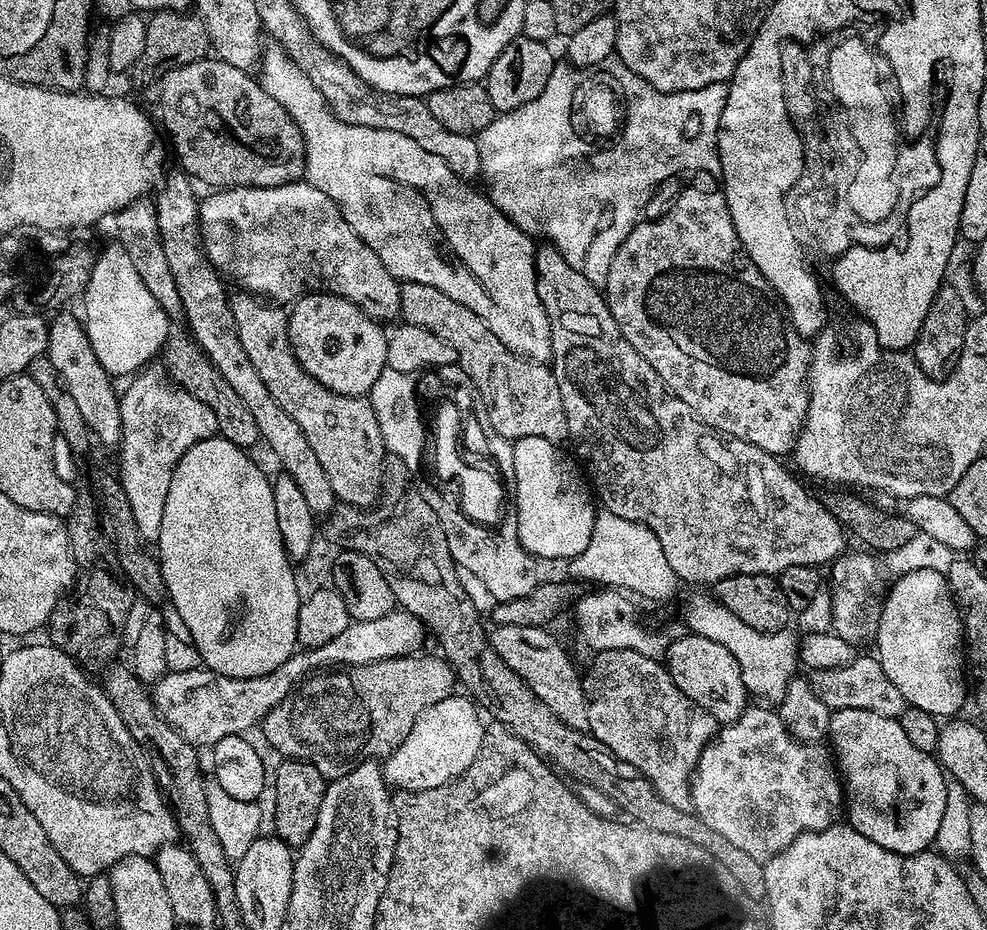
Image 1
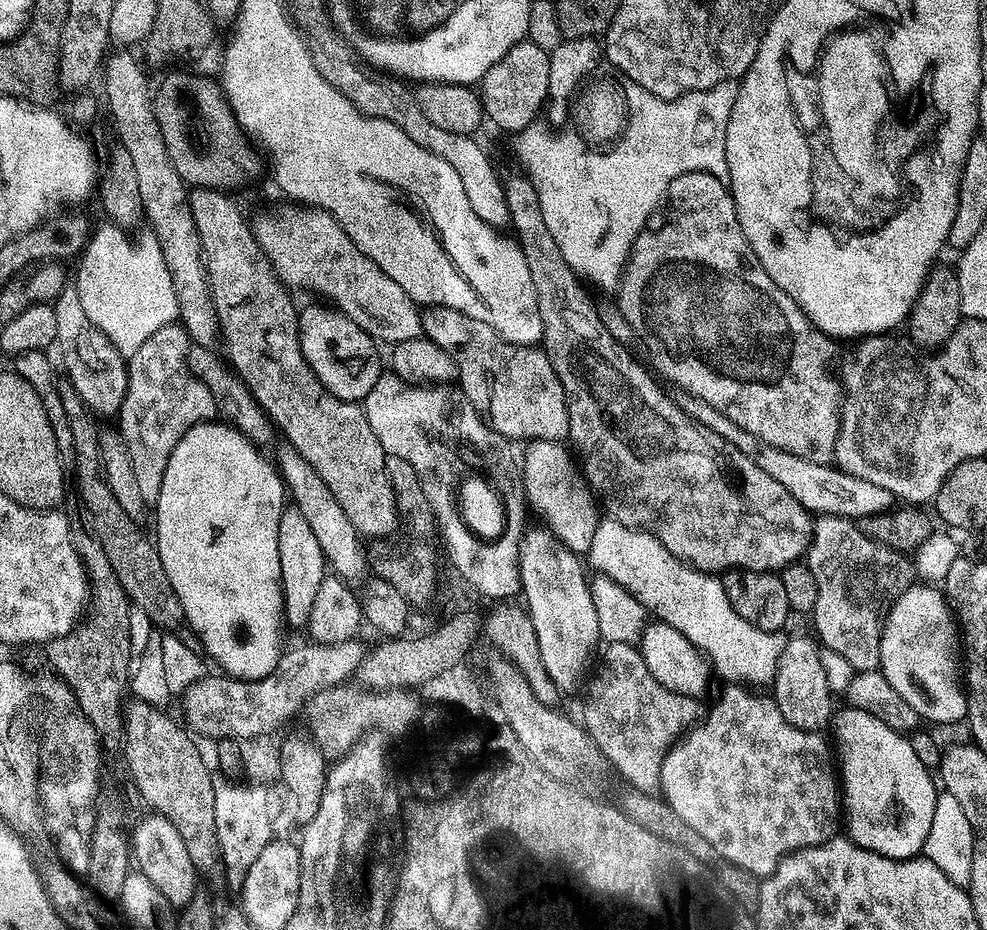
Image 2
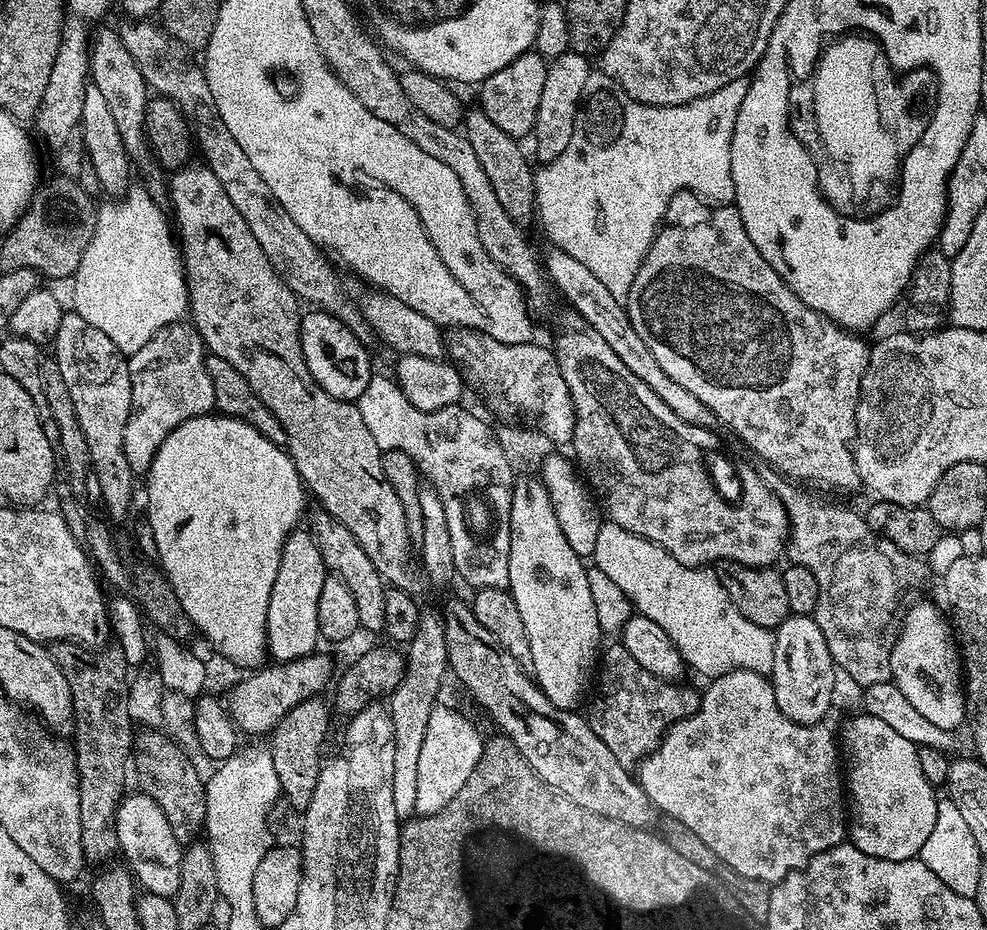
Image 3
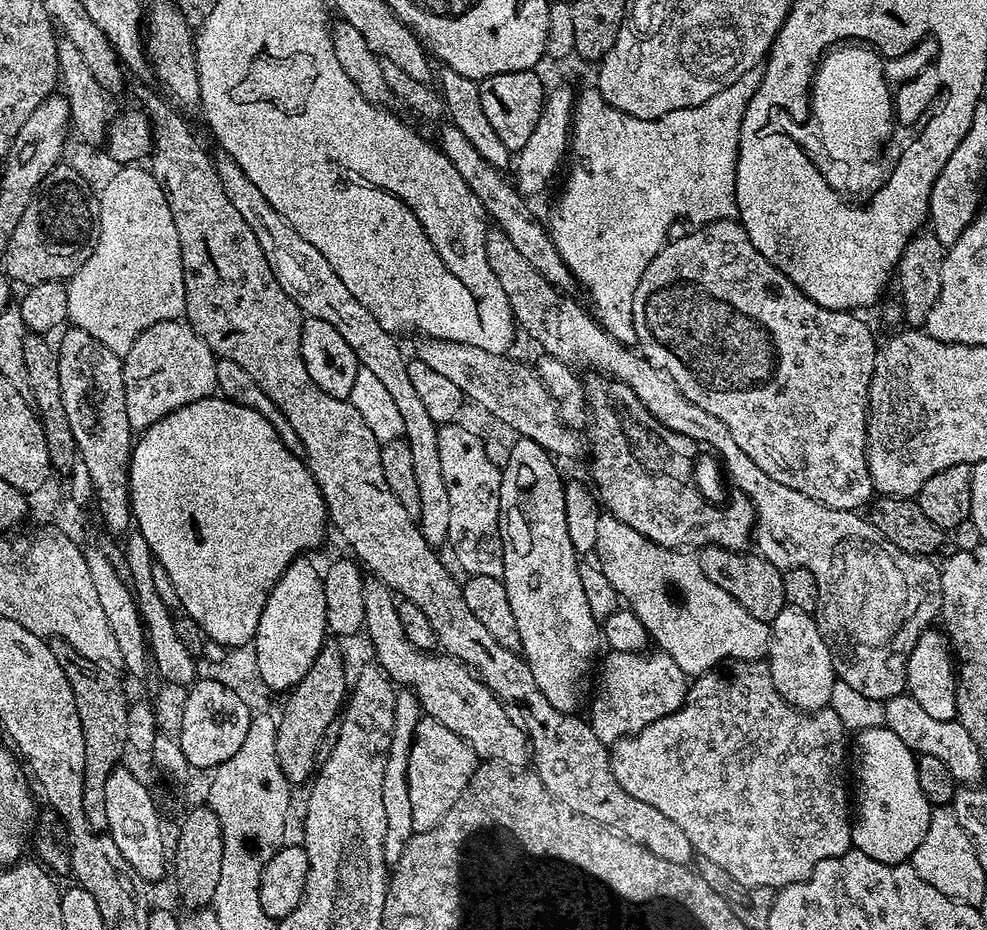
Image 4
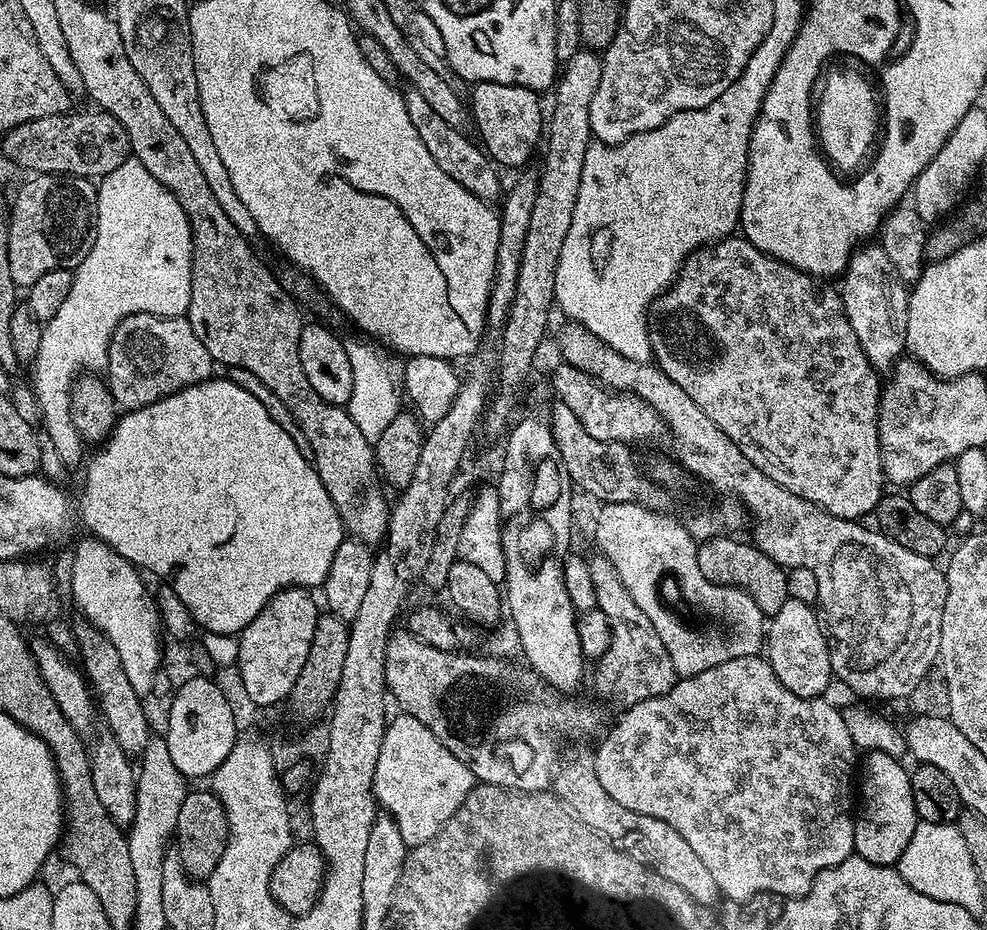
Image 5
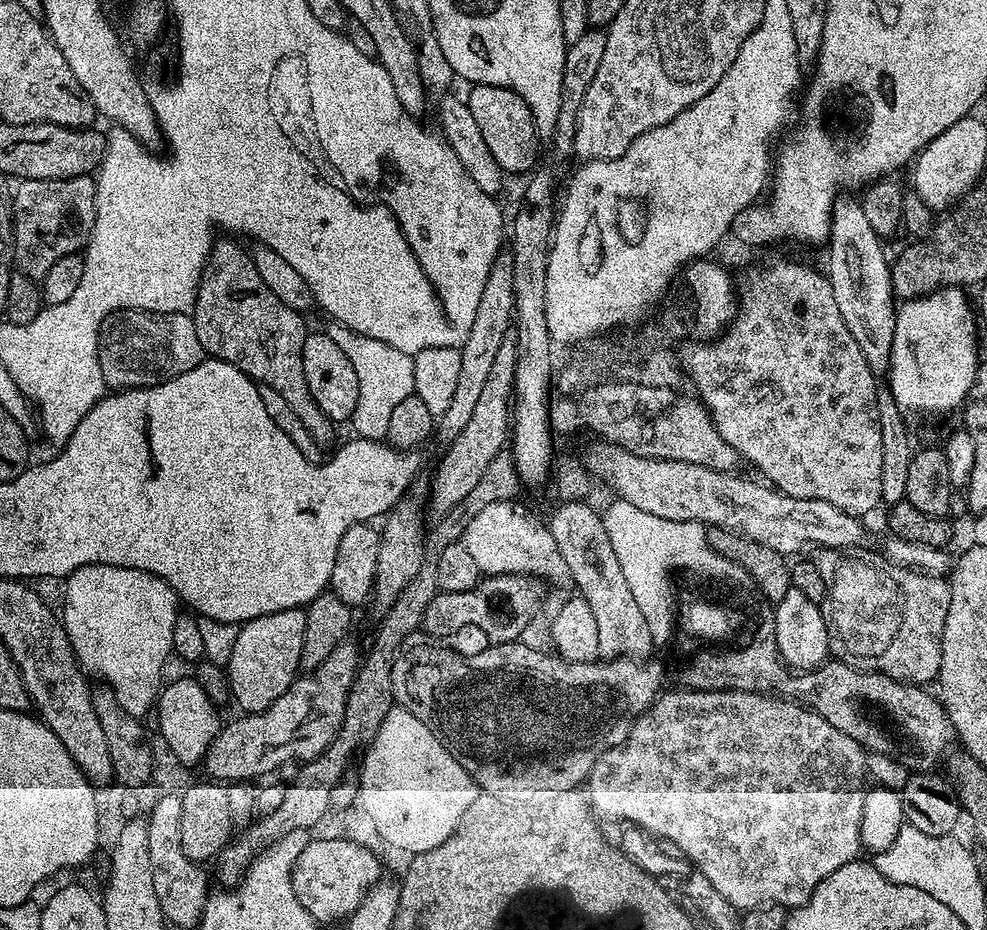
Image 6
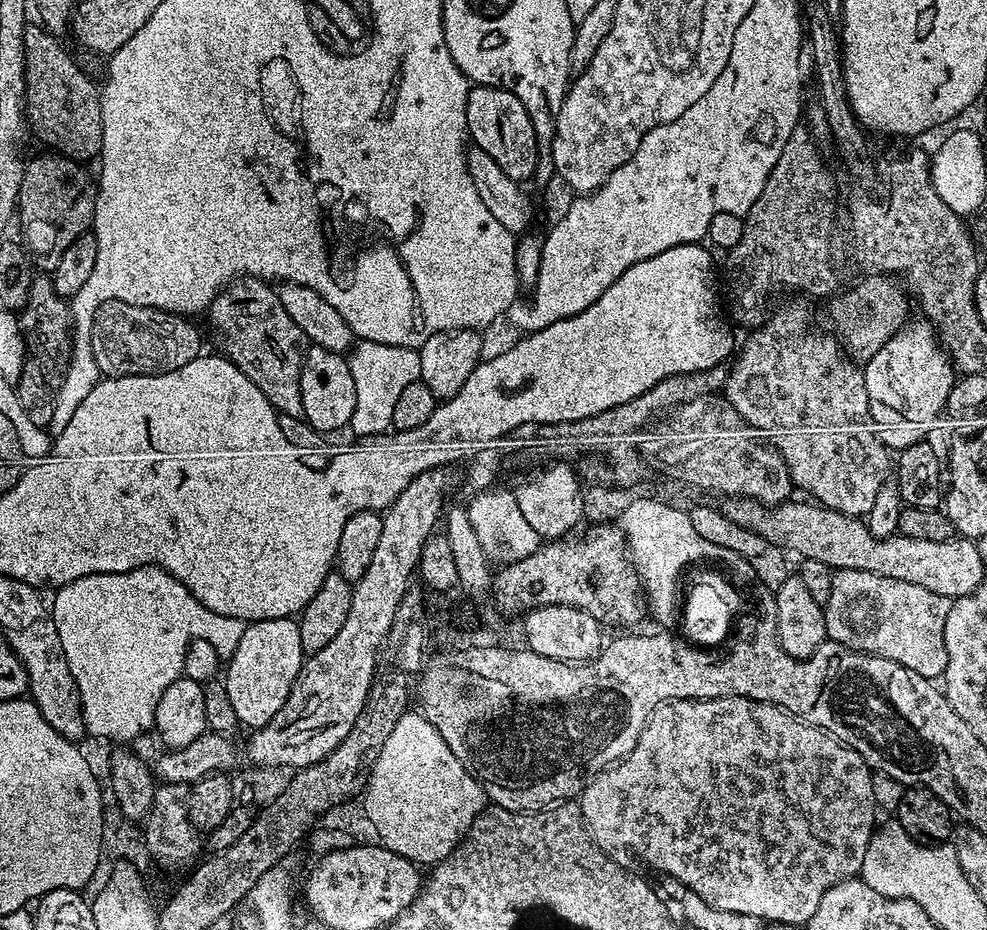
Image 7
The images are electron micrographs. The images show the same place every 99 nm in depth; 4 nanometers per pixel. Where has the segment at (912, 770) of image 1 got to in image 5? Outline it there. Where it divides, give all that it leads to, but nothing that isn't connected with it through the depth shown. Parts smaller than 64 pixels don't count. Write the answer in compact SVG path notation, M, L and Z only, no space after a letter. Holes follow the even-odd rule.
M869 751L863 760L864 769L858 772L859 815L855 817L854 852L866 858L866 862L896 866L902 858L902 850L906 850L910 838L914 838L918 823L914 794L910 790L910 772L899 759L884 752Z

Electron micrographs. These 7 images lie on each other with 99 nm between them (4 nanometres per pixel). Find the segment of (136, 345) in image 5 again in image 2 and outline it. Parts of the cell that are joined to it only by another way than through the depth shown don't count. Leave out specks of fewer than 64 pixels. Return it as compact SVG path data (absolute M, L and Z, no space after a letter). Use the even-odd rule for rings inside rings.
M173 322L154 330L127 361L128 385L118 411L118 431L129 448L139 493L148 506L155 505L162 490L166 462L186 430L199 428L217 419L214 394L188 369L190 341L184 325Z

